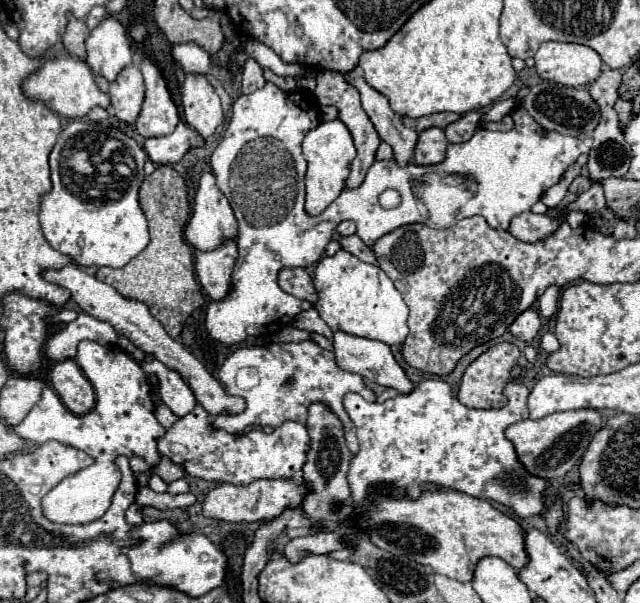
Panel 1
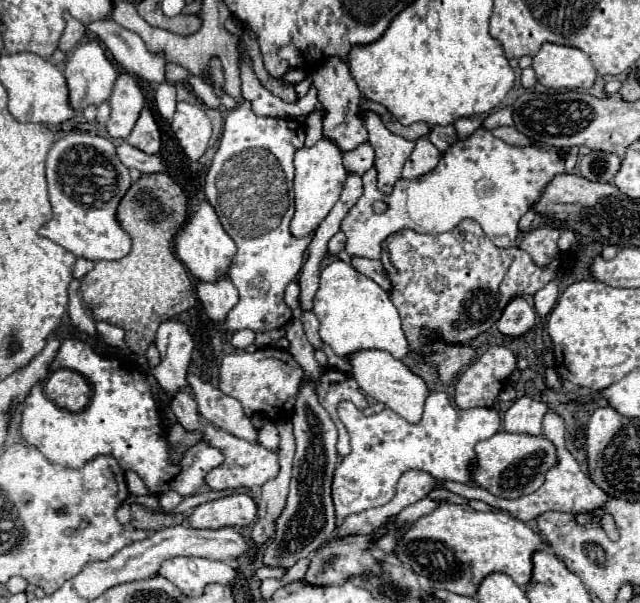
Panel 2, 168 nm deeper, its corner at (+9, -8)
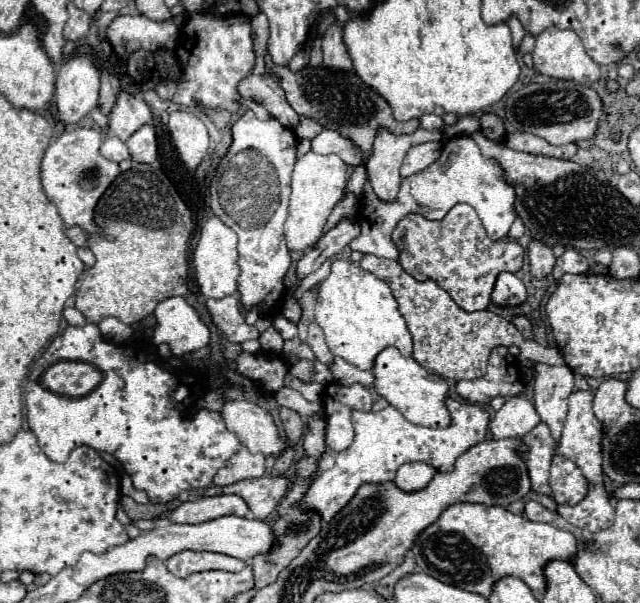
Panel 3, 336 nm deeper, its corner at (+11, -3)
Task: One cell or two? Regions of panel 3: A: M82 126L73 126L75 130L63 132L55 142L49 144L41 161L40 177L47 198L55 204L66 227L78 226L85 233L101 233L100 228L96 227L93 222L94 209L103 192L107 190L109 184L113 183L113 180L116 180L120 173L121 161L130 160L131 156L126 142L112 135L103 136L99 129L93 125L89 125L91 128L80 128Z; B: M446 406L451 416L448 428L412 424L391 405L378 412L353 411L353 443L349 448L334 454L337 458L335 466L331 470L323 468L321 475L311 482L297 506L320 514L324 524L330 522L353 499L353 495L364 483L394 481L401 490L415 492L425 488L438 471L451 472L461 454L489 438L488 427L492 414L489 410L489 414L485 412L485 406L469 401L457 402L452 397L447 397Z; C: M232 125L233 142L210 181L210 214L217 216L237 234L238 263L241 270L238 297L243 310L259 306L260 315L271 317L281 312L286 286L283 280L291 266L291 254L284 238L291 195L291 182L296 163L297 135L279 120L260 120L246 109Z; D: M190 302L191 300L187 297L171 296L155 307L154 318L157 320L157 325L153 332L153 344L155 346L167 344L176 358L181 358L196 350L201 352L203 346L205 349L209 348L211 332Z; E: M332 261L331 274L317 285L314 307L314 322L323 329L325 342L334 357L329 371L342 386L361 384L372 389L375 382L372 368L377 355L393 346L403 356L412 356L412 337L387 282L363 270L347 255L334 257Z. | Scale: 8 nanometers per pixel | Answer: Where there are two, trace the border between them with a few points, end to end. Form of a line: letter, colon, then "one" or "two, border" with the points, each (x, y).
A: two, border (103, 136), (99, 152), (108, 159), (119, 163)
B: two, border (438, 470), (425, 461), (408, 461), (396, 470), (394, 480)
C: one
D: one
E: two, border (334, 357), (342, 357), (360, 369), (371, 371)

